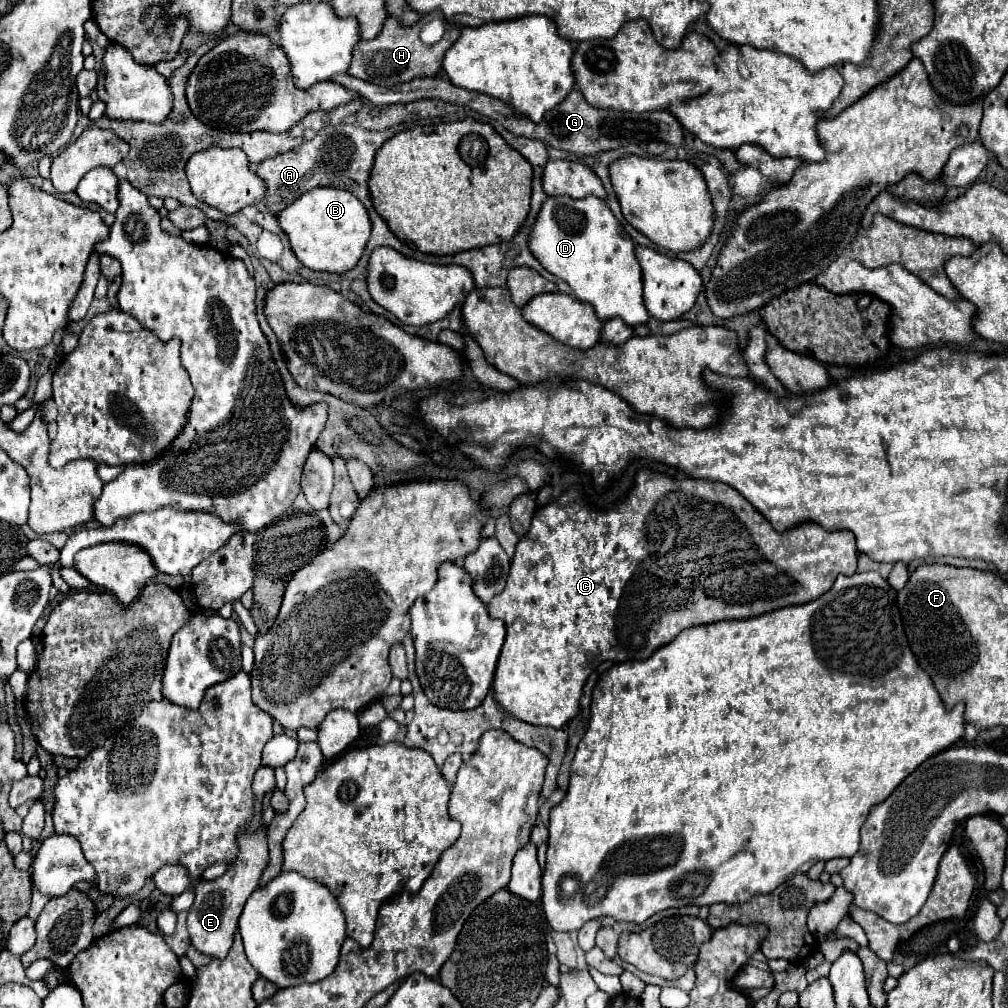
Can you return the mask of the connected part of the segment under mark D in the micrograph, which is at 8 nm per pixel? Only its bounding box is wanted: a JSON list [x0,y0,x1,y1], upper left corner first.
[530,197,650,327]

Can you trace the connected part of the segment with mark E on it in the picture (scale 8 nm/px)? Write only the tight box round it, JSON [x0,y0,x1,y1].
[188,767,274,957]

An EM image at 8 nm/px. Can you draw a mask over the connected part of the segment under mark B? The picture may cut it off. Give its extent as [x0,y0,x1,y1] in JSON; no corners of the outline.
[278,187,370,275]

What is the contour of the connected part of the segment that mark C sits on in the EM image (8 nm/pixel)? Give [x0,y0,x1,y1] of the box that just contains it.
[488,467,858,729]

